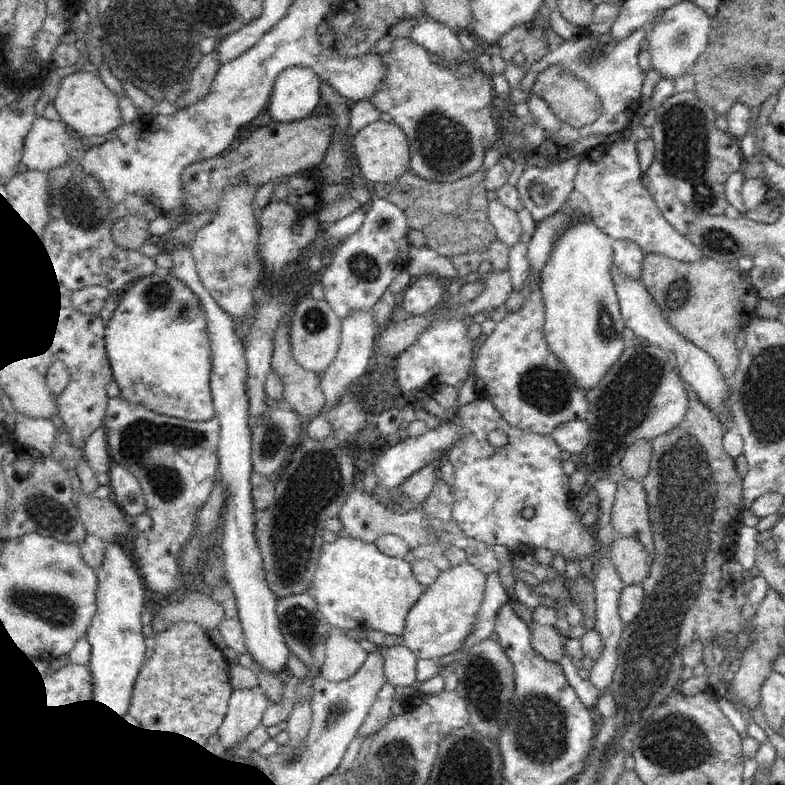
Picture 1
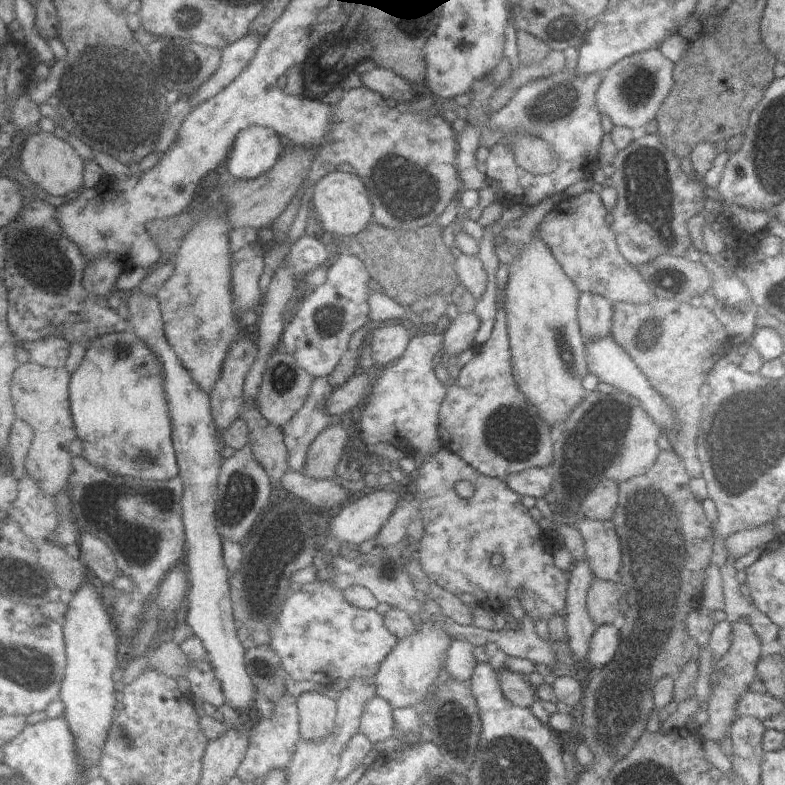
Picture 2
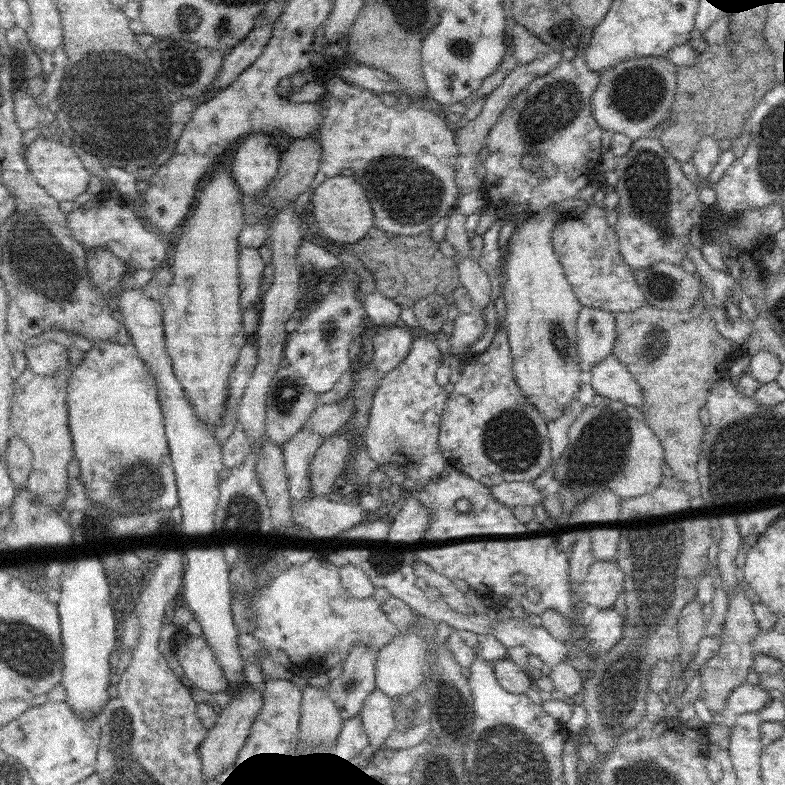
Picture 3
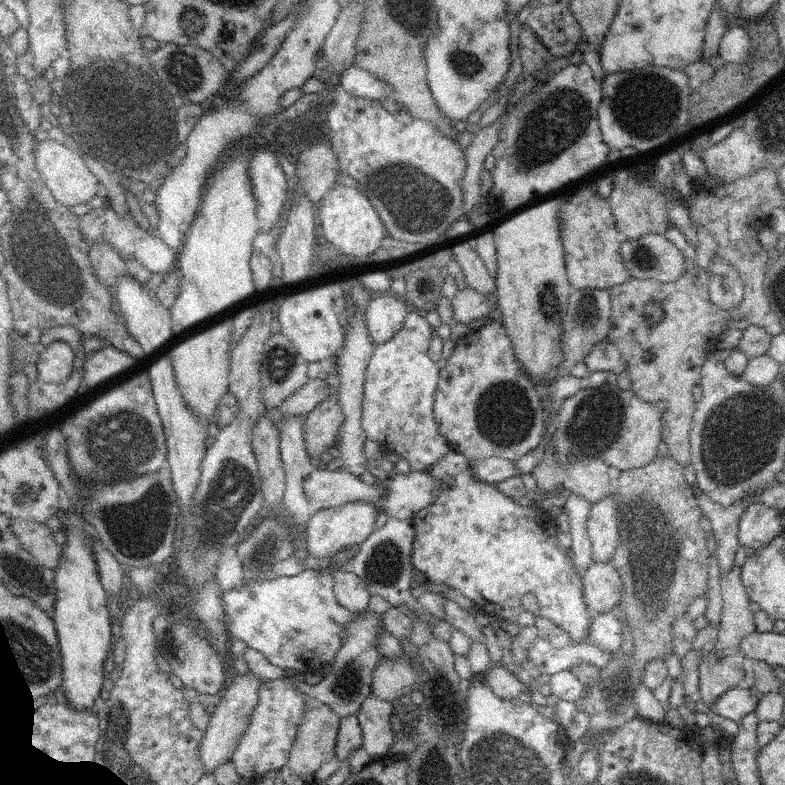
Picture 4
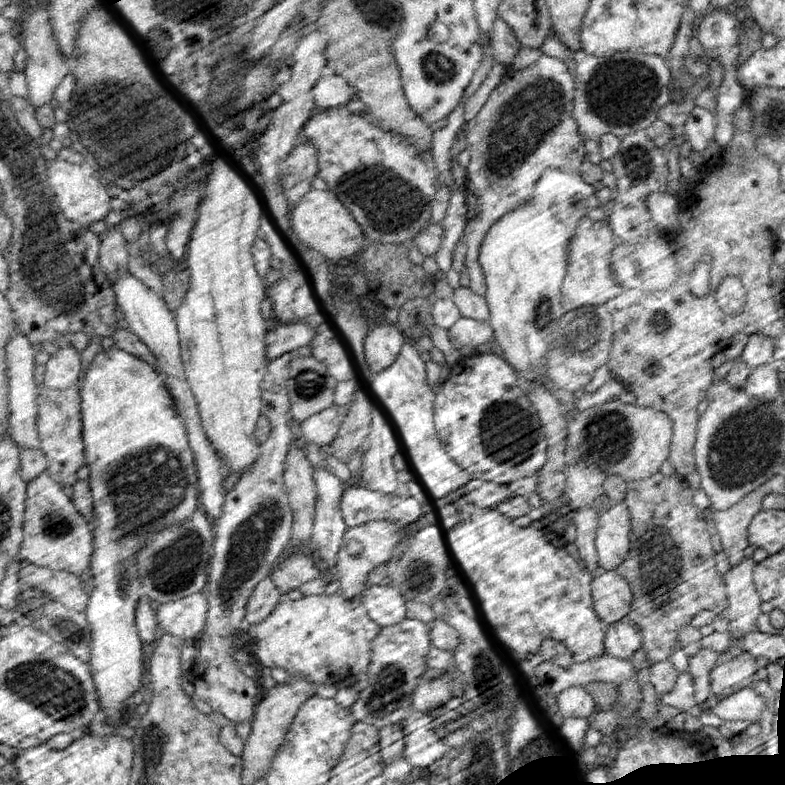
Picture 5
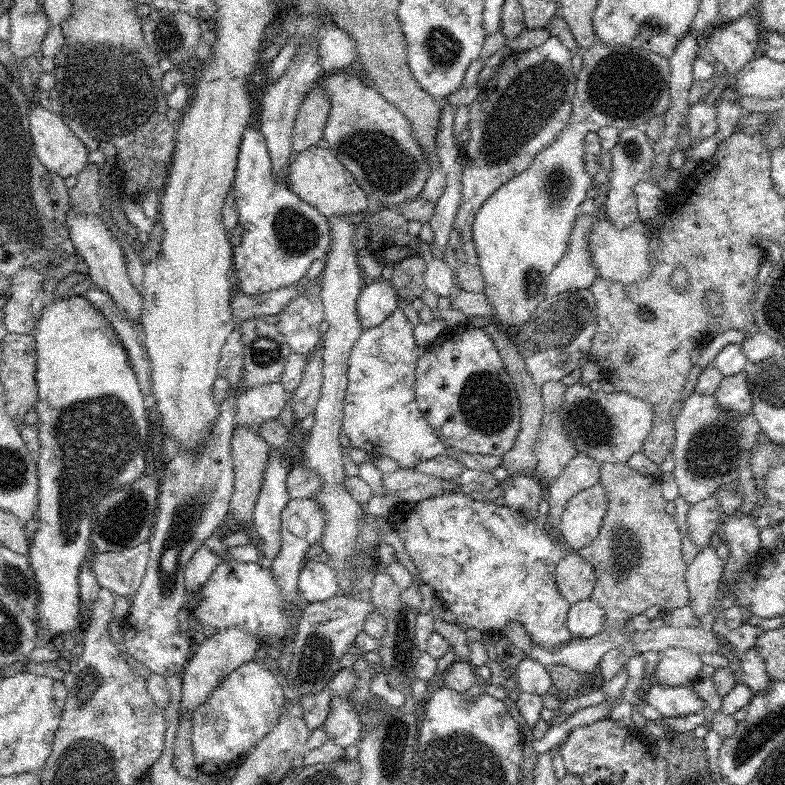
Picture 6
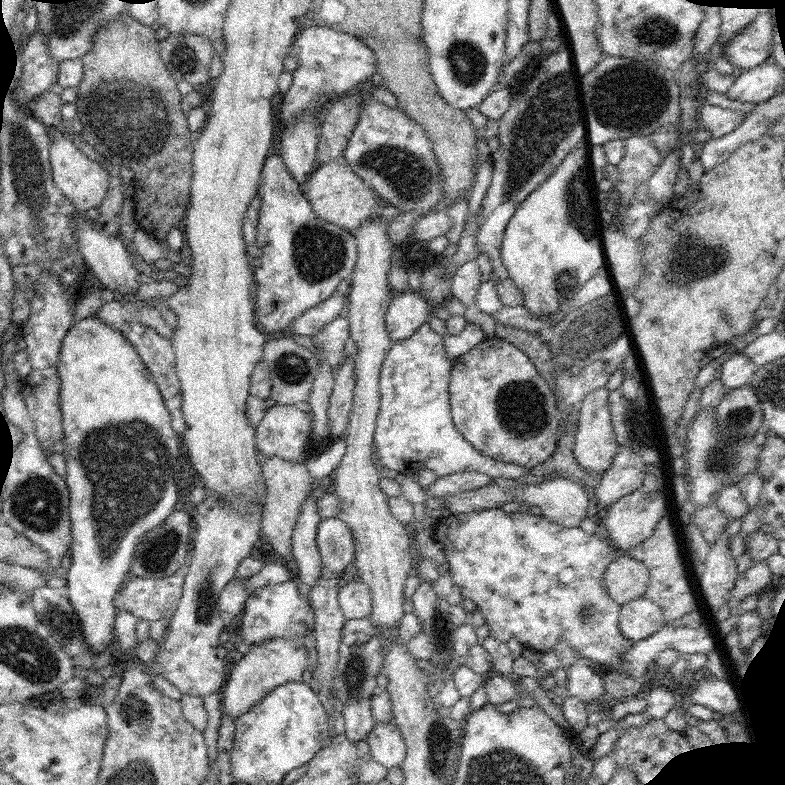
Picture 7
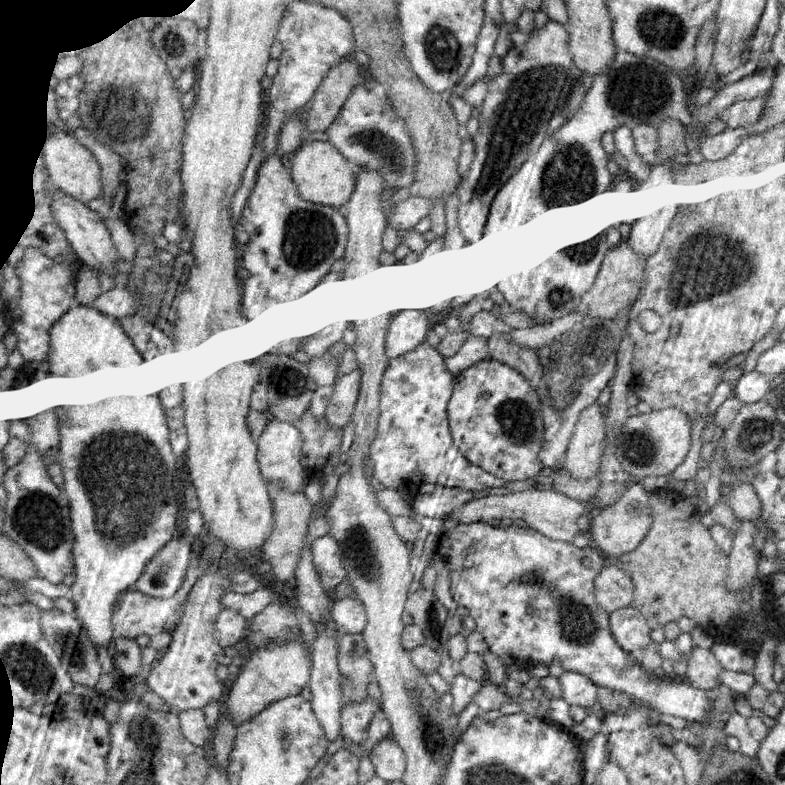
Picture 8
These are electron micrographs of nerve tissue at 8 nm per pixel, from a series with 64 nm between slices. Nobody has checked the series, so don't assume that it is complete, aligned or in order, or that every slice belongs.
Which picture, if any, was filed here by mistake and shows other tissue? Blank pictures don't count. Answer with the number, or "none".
none

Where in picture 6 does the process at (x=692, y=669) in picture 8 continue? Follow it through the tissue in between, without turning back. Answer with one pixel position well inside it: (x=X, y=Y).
(x=676, y=667)

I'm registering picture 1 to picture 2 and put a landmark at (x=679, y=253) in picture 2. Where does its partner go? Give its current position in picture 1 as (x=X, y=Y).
(x=715, y=209)

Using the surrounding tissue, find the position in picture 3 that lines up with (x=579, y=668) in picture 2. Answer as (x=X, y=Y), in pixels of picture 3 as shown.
(x=578, y=658)

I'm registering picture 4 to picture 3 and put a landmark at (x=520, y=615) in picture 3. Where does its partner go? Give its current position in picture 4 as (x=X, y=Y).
(x=518, y=622)

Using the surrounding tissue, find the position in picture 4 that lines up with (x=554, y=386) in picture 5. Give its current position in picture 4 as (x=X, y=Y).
(x=554, y=365)

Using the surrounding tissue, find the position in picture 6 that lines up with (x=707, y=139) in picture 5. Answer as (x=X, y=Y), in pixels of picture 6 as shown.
(x=704, y=139)

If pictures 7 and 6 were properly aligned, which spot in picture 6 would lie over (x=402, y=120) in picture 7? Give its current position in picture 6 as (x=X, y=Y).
(x=378, y=106)

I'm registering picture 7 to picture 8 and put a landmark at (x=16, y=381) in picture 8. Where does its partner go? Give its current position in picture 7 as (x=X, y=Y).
(x=22, y=392)

